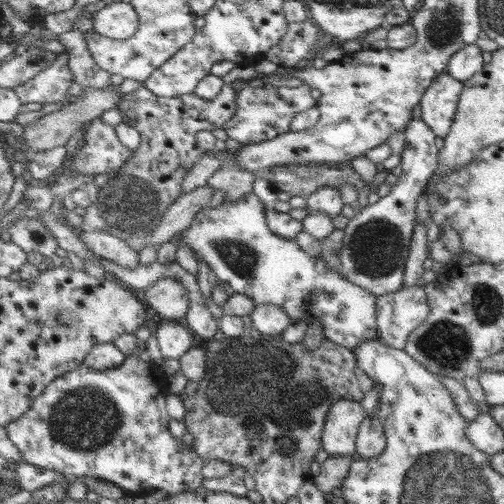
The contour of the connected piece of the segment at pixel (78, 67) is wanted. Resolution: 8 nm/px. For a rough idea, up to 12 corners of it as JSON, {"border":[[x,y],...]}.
{"border":[[79,29],[58,36],[69,49],[74,82],[107,88],[111,73],[89,53]]}

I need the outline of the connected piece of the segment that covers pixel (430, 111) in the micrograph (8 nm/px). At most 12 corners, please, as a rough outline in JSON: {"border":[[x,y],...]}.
{"border":[[443,72],[418,102],[435,136],[449,131],[462,82]]}

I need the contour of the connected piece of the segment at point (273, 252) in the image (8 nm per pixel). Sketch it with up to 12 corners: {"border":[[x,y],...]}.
{"border":[[248,192],[183,242],[234,293],[351,350],[376,296],[273,234]]}

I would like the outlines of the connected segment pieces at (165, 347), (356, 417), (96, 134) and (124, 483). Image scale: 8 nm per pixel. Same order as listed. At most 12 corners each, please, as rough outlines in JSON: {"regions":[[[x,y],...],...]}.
{"regions":[[[169,319],[153,329],[165,359],[180,360],[197,345],[194,334]],[[336,400],[327,409],[321,449],[353,455],[368,414],[358,402]],[[97,118],[67,172],[104,175],[134,155]],[[83,363],[6,426],[23,460],[175,497],[206,464],[169,377]]]}

